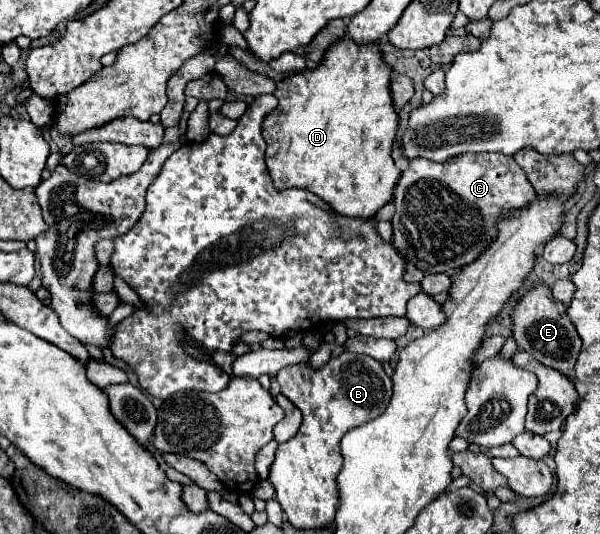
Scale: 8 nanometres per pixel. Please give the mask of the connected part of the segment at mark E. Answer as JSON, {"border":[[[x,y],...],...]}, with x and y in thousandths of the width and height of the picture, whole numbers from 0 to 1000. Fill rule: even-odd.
{"border":[[[895,534],[862,567],[855,586],[855,631],[872,657],[885,661],[905,684],[935,695],[948,710],[958,706],[955,691],[968,657],[968,635],[945,590],[945,575],[922,560],[915,537]]]}

